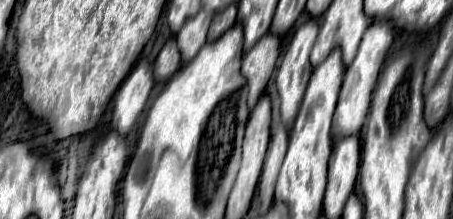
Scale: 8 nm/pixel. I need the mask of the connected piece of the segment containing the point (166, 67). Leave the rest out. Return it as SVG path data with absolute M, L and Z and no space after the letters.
M168 39L164 43L164 47L160 49L156 63L154 63L154 77L156 83L168 81L168 77L172 77L180 67L180 53L178 53L178 45L176 39Z

